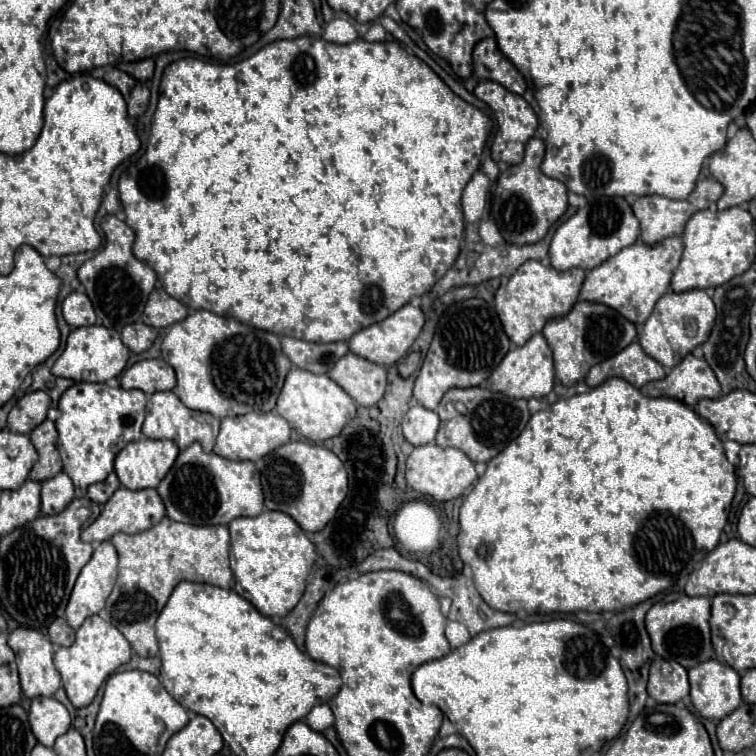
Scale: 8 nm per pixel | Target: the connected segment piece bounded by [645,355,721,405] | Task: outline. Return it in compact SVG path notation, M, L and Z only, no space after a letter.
M687 355L671 369L665 379L645 385L649 397L673 397L685 405L695 405L699 399L715 399L721 395L721 385L705 359Z

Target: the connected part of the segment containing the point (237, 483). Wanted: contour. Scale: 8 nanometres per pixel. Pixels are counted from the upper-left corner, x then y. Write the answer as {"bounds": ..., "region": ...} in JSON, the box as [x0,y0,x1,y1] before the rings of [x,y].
{"bounds":[157,443,264,525],"region":[[[199,443],[179,453],[157,491],[165,501],[169,519],[191,525],[229,525],[235,517],[255,517],[264,510],[263,489],[255,463],[205,453]]]}

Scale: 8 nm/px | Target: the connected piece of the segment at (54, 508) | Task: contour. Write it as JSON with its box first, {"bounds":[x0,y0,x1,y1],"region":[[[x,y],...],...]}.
{"bounds":[41,473,73,515],"region":[[[59,473],[43,481],[41,489],[41,511],[45,515],[61,513],[73,499],[73,483],[67,473]]]}

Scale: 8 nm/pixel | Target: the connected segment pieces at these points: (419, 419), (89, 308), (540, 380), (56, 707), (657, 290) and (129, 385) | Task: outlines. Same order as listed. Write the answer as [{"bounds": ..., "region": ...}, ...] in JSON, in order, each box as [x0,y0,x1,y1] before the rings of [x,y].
[{"bounds":[403,405,439,445],"region":[[[415,405],[403,419],[403,435],[411,445],[427,445],[435,441],[439,429],[439,415],[423,405]]]},{"bounds":[63,291,95,327],"region":[[[73,291],[63,301],[63,317],[71,327],[95,325],[95,311],[89,297],[81,291]]]},{"bounds":[487,333,555,399],"region":[[[541,333],[533,335],[525,345],[521,347],[513,347],[503,361],[499,363],[499,367],[495,369],[495,373],[491,373],[491,377],[487,379],[487,387],[491,391],[505,393],[509,397],[515,399],[541,399],[545,395],[551,393],[555,383],[555,369],[553,369],[553,355],[551,349],[545,341],[545,337]]]},{"bounds":[29,697,71,747],"region":[[[35,697],[31,699],[29,709],[29,723],[31,731],[35,733],[41,745],[53,747],[55,739],[65,735],[71,727],[71,717],[65,705],[61,705],[53,697]]]},{"bounds":[581,237,683,325],"region":[[[667,237],[655,245],[645,245],[641,241],[621,249],[617,255],[609,257],[599,267],[587,271],[585,283],[581,287],[581,299],[603,303],[607,307],[617,309],[635,325],[643,325],[651,315],[651,309],[669,289],[669,281],[673,271],[679,265],[683,255],[683,239],[681,237]]]},{"bounds":[121,359,175,395],"region":[[[163,359],[137,361],[121,375],[123,389],[141,389],[145,395],[175,387],[175,371]]]}]

